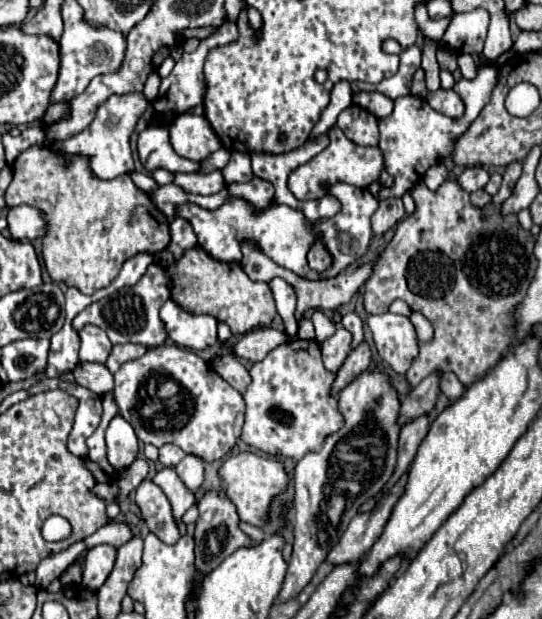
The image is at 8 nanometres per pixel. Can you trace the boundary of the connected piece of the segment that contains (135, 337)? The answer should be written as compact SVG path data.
M152 263L146 269L146 273L142 275L140 283L136 283L132 287L124 287L114 297L104 297L100 301L88 305L84 311L80 311L72 321L72 329L80 331L84 325L92 323L92 325L98 325L100 329L104 329L112 343L142 343L146 347L158 347L168 339L164 323L158 315L160 307L168 299L170 299L170 287L168 287L166 269L158 263Z

